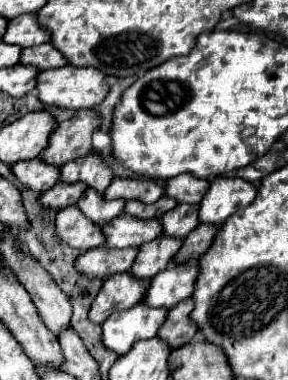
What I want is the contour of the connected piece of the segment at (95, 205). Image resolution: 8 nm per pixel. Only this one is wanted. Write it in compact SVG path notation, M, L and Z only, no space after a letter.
M88 188L78 202L80 210L84 210L84 214L88 214L88 218L92 218L94 222L110 222L112 218L122 214L124 204L126 204L126 200L122 200L122 198L106 200L104 194L98 194L92 188Z

